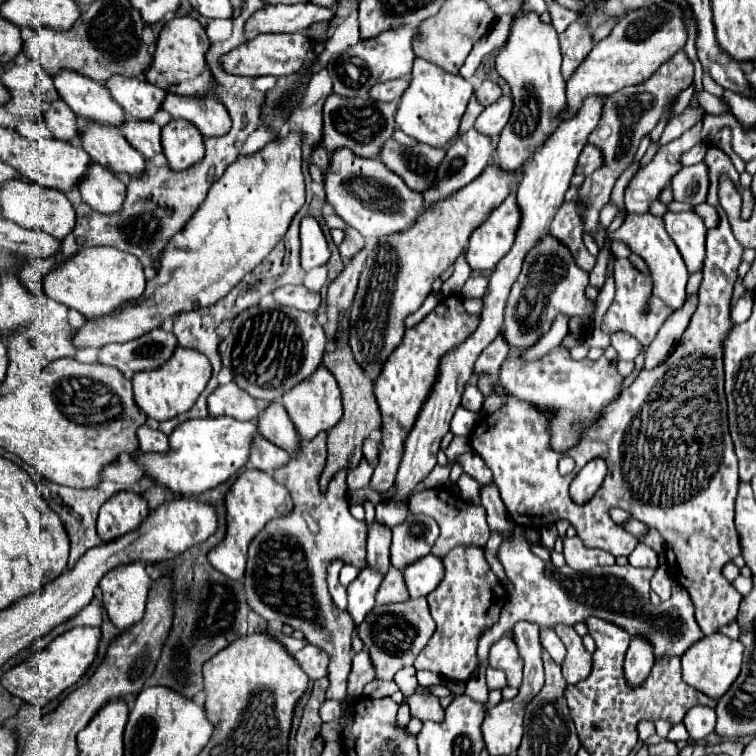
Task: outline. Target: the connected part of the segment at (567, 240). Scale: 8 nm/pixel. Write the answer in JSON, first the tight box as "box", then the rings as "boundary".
{"box":[551,202,595,272],"boundary":[[[563,202],[551,224],[551,234],[571,250],[581,270],[591,272],[591,268],[595,266],[595,258],[583,244],[583,226],[579,224],[579,208],[575,202]]]}

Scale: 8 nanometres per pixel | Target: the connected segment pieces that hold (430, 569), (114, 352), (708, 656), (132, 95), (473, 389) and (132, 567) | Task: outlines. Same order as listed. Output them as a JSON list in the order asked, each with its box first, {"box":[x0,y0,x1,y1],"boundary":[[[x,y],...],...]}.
[{"box":[405,554,443,598],"boundary":[[[433,554],[423,556],[423,560],[409,564],[405,570],[405,584],[411,598],[427,596],[433,588],[437,588],[439,580],[443,578],[443,562]]]},{"box":[97,328,177,372],"boundary":[[[155,328],[131,342],[103,346],[99,350],[97,362],[113,366],[119,372],[153,370],[171,358],[173,348],[177,348],[175,334],[165,334],[161,328]]]},{"box":[681,632,745,698],"boundary":[[[717,632],[711,636],[701,638],[699,642],[695,642],[683,656],[681,656],[681,666],[683,666],[683,680],[693,686],[695,690],[711,696],[711,698],[719,698],[723,696],[731,684],[735,682],[735,678],[741,672],[741,664],[743,664],[743,652],[745,646],[739,640],[727,638],[725,634]]]},{"box":[105,74,165,120],"boundary":[[[125,74],[111,76],[105,82],[105,88],[111,92],[111,98],[125,110],[125,114],[135,120],[151,120],[165,96],[163,88]]]},{"box":[461,384,483,412],"boundary":[[[467,384],[465,390],[463,390],[463,400],[461,400],[461,404],[463,404],[467,410],[479,412],[481,406],[483,406],[483,394],[481,394],[481,390],[479,390],[475,384]]]},{"box":[99,560,151,628],"boundary":[[[139,560],[121,564],[103,576],[99,584],[103,606],[117,628],[129,628],[143,618],[149,586],[151,578]]]}]

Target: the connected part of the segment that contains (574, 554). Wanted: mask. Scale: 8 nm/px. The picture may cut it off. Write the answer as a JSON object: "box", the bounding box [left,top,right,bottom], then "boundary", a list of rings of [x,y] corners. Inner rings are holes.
{"box":[563,536,615,570],"boundary":[[[577,536],[563,538],[563,556],[567,560],[567,566],[571,566],[575,570],[587,570],[593,566],[615,564],[613,554],[607,554],[607,552],[595,550],[595,548],[585,548]]]}

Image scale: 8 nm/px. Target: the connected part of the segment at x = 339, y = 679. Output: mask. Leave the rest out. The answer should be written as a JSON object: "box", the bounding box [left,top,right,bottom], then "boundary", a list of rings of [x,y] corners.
{"box":[243,432,367,700],"boundary":[[[321,432],[313,440],[301,440],[295,456],[277,468],[271,476],[283,484],[291,498],[293,510],[287,516],[275,518],[265,524],[265,528],[251,540],[247,552],[247,570],[243,576],[245,596],[251,610],[261,614],[267,622],[279,620],[297,630],[307,630],[311,644],[317,644],[329,654],[329,688],[325,692],[331,700],[345,700],[347,696],[347,674],[351,670],[351,634],[355,622],[351,616],[335,604],[327,592],[327,568],[329,562],[341,560],[355,568],[365,568],[365,540],[367,526],[359,522],[349,512],[345,476],[347,470],[341,468],[333,474],[327,492],[321,492],[319,476],[327,460],[327,434]]]}

